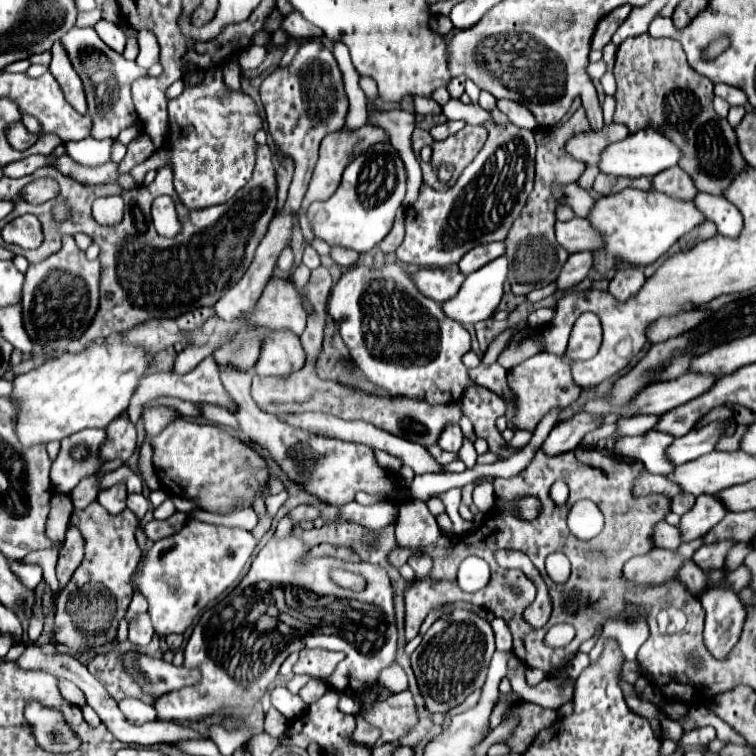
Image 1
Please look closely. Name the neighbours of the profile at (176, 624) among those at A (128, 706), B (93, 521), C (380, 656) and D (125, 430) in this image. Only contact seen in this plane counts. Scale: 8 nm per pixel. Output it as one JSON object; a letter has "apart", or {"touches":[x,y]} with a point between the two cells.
{"A":"apart","B":{"touches":[132,573]},"C":{"touches":[200,612]},"D":"apart"}

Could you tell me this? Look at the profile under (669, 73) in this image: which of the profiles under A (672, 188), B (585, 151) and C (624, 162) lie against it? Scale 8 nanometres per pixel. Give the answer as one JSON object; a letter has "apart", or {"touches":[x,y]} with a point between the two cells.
{"A":{"touches":[690,176]},"B":{"touches":[623,125]},"C":{"touches":[663,135]}}

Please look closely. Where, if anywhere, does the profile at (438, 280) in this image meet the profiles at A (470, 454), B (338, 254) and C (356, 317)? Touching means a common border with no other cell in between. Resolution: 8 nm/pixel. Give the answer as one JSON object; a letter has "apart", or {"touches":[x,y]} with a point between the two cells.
{"A":"apart","B":"apart","C":{"touches":[424,292]}}

